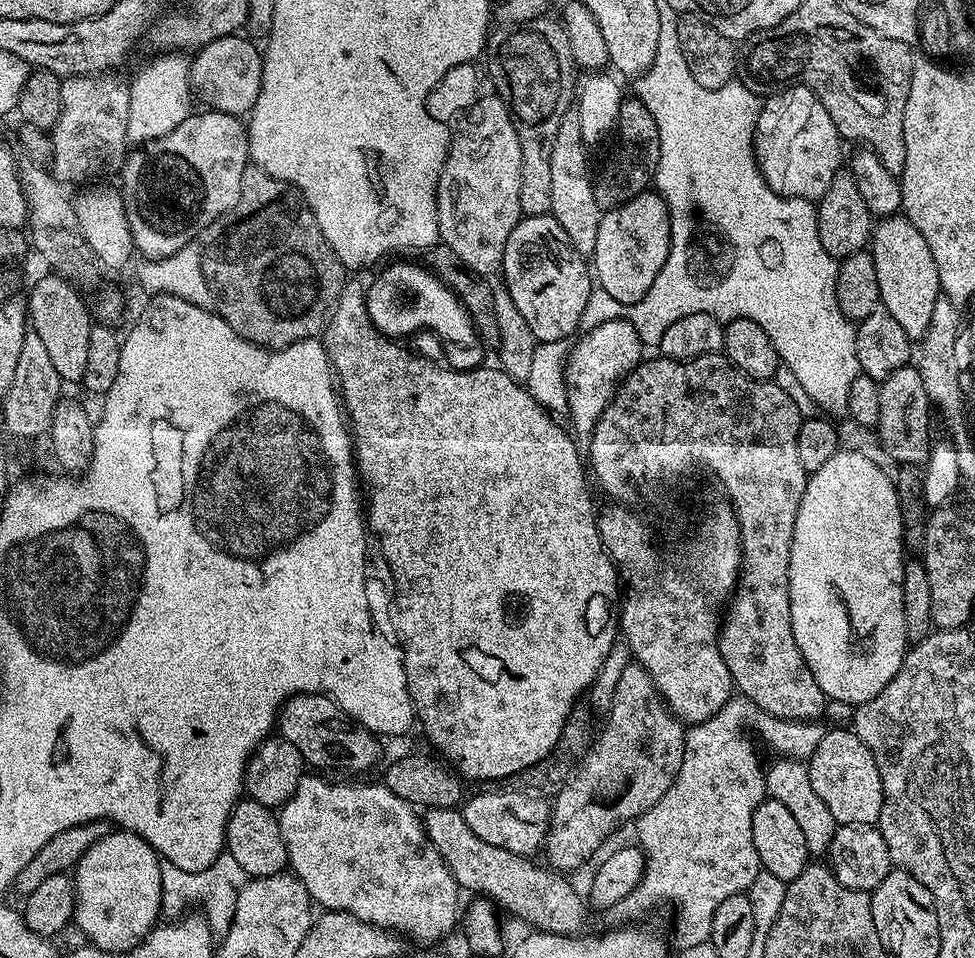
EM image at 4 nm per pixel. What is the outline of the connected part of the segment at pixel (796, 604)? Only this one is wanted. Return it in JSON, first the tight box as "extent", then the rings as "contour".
{"extent":[788,450,910,706],"contour":[[[841,450],[829,458],[818,470],[809,475],[806,490],[800,499],[798,514],[792,531],[790,546],[790,566],[788,567],[788,593],[790,594],[790,622],[794,630],[794,642],[810,670],[814,674],[814,682],[823,690],[828,700],[846,702],[853,706],[864,704],[874,698],[898,674],[904,656],[910,647],[906,634],[906,614],[902,610],[902,574],[906,563],[906,549],[902,534],[902,510],[898,506],[896,485],[891,475],[887,476],[874,461],[860,452]]]}

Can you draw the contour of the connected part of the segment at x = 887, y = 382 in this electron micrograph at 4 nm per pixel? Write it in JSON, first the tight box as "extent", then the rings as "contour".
{"extent":[875,366,934,466],"contour":[[[909,366],[894,370],[885,380],[879,381],[880,397],[878,422],[875,435],[880,435],[880,444],[884,452],[900,466],[923,466],[928,463],[928,452],[932,449],[934,437],[928,425],[928,408],[930,401],[926,386],[922,386],[922,374],[919,367]]]}

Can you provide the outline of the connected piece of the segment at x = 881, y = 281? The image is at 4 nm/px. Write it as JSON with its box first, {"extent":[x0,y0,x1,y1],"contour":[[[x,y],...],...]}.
{"extent":[870,214,942,342],"contour":[[[903,214],[885,216],[875,221],[870,241],[870,251],[874,258],[874,274],[878,274],[878,290],[880,291],[880,302],[883,311],[888,312],[890,318],[894,318],[894,322],[898,322],[898,326],[902,326],[902,330],[906,330],[909,340],[913,342],[923,340],[926,330],[930,326],[930,318],[934,314],[934,302],[938,302],[938,298],[942,294],[940,291],[940,283],[938,282],[938,266],[934,266],[934,254],[930,254],[930,246],[926,246],[926,238],[922,238],[922,234],[918,234],[918,230],[911,224],[907,216]]]}

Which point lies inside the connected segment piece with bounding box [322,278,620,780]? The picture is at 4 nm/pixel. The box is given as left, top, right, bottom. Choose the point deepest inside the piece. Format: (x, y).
(504, 592)

